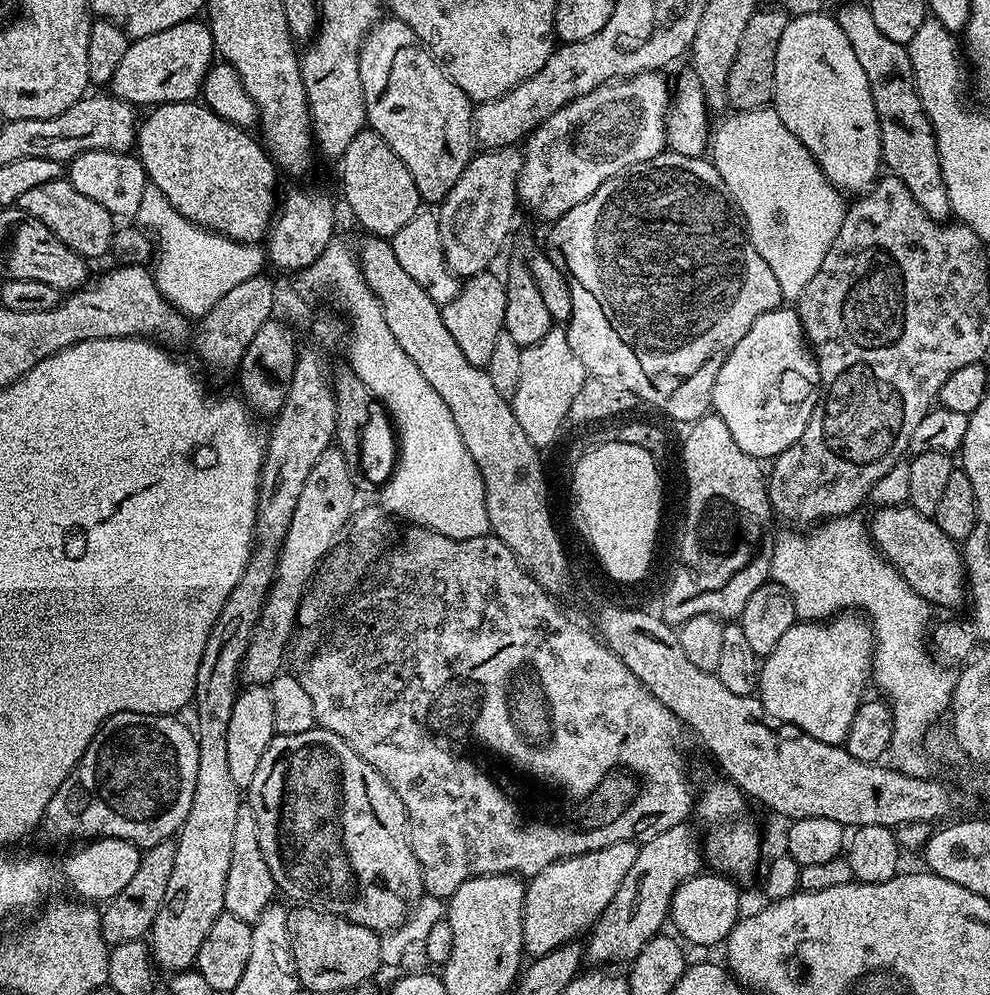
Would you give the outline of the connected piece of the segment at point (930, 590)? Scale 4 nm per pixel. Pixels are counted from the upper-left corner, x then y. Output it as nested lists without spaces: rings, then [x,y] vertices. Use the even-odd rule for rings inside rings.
[[[880,506],[870,519],[870,535],[872,543],[880,549],[886,560],[896,565],[896,568],[906,578],[906,582],[915,592],[929,604],[940,608],[956,608],[966,600],[966,573],[962,548],[957,541],[952,540],[936,525],[935,519],[918,514],[911,506]]]

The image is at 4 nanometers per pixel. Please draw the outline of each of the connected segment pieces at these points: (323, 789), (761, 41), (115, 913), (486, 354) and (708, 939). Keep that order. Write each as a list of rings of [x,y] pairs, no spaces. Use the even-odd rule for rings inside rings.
[[[319,726],[310,730],[302,730],[302,734],[277,734],[273,736],[270,746],[266,746],[266,754],[262,754],[262,762],[258,762],[258,770],[254,774],[254,782],[250,782],[250,786],[246,789],[246,803],[254,810],[254,818],[258,821],[258,842],[262,845],[262,858],[266,858],[266,866],[270,866],[270,874],[274,878],[277,889],[281,893],[284,892],[292,899],[292,902],[299,902],[304,906],[315,906],[323,908],[329,912],[335,912],[337,916],[344,916],[350,922],[354,922],[358,926],[366,926],[370,930],[381,934],[391,933],[392,929],[400,927],[405,920],[408,919],[410,913],[419,904],[421,896],[425,895],[424,891],[424,874],[421,869],[418,858],[416,857],[416,849],[413,841],[408,841],[408,824],[410,828],[410,817],[408,811],[404,809],[404,804],[399,800],[398,794],[386,782],[386,778],[382,778],[382,774],[378,774],[374,770],[374,766],[370,766],[360,757],[351,746],[344,741],[338,734],[334,734],[330,730]]]
[[[761,7],[750,18],[742,42],[738,42],[738,54],[734,54],[734,66],[730,66],[730,78],[726,82],[728,103],[733,109],[745,112],[751,108],[765,107],[772,99],[774,90],[774,58],[782,30],[786,30],[789,15],[783,7]]]
[[[171,839],[141,851],[138,870],[134,878],[122,886],[113,900],[107,901],[100,912],[100,929],[108,945],[121,944],[147,937],[152,931],[154,918],[162,910],[162,898],[166,898],[166,885],[170,882],[170,870],[174,870],[175,843]]]
[[[489,270],[479,272],[477,276],[469,276],[463,281],[458,290],[458,294],[450,302],[446,302],[441,307],[442,322],[446,324],[446,330],[450,330],[454,342],[458,342],[462,354],[466,354],[469,362],[474,362],[481,366],[486,366],[490,362],[490,354],[494,351],[494,341],[498,334],[504,330],[504,319],[506,318],[506,290],[504,280],[495,276],[495,271]]]
[[[712,871],[714,873],[706,872],[694,875],[686,882],[682,882],[682,886],[674,890],[668,907],[670,924],[677,928],[675,931],[689,945],[690,943],[697,944],[700,948],[712,948],[715,944],[723,945],[728,935],[734,930],[736,921],[742,916],[740,892],[736,889],[737,881],[727,875],[717,874],[715,871]]]

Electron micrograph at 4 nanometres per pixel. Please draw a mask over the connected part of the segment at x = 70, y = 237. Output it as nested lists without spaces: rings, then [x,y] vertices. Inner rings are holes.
[[[67,178],[45,182],[43,186],[34,186],[31,190],[26,190],[26,194],[22,194],[22,198],[16,200],[15,207],[38,218],[38,222],[45,224],[53,236],[57,236],[78,255],[85,258],[109,255],[114,235],[113,216],[106,210],[106,206],[98,206],[98,202],[93,202],[86,198],[86,194],[74,190]]]

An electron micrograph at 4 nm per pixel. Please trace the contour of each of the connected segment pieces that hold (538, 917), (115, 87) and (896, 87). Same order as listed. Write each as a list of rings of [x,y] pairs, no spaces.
[[[631,840],[614,842],[610,846],[602,846],[593,852],[583,852],[577,856],[567,856],[565,860],[556,860],[546,866],[537,876],[527,881],[524,890],[524,921],[522,922],[522,938],[524,939],[524,952],[535,958],[542,954],[550,954],[563,944],[571,944],[577,939],[579,932],[587,933],[596,920],[610,906],[610,898],[622,886],[622,878],[634,866],[634,858],[638,858],[638,847]]]
[[[200,18],[178,22],[178,26],[170,26],[170,30],[129,43],[122,62],[118,62],[118,70],[112,75],[110,92],[133,106],[187,104],[201,95],[204,79],[213,63],[214,45],[207,23]]]
[[[867,3],[844,4],[835,13],[836,21],[842,26],[854,54],[866,73],[870,94],[874,94],[874,110],[878,110],[878,126],[882,138],[882,164],[891,175],[906,182],[906,190],[914,194],[914,202],[930,214],[937,222],[952,216],[950,194],[946,194],[946,182],[942,178],[942,166],[938,158],[936,135],[930,118],[918,98],[914,82],[914,66],[910,66],[910,54],[905,45],[886,38],[874,23],[874,14]]]

